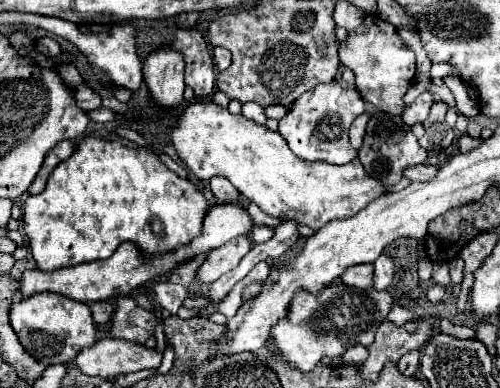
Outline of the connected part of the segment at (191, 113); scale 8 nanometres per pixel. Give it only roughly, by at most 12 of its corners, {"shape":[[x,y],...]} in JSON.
{"shape":[[194,100],[170,130],[202,180],[320,230],[386,194],[356,160]]}

